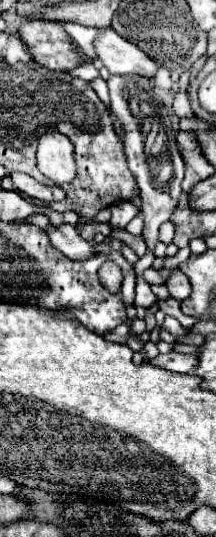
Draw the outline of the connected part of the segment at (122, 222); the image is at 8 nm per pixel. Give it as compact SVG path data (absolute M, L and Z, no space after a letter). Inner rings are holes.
M119 202L119 204L111 206L111 212L113 212L111 226L113 228L125 228L139 214L139 208L133 206L131 202Z

